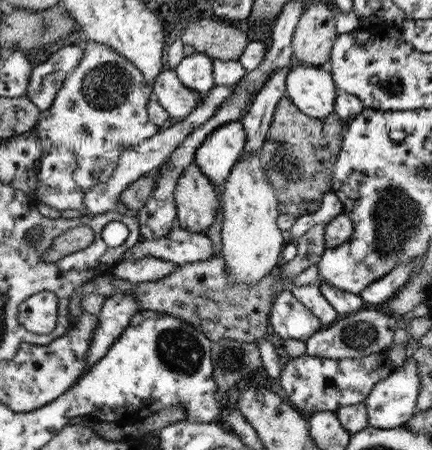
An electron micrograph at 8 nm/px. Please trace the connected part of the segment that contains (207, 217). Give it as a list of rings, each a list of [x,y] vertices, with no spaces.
[[[195,161],[178,180],[175,202],[180,228],[196,233],[206,232],[221,207],[218,190]]]

